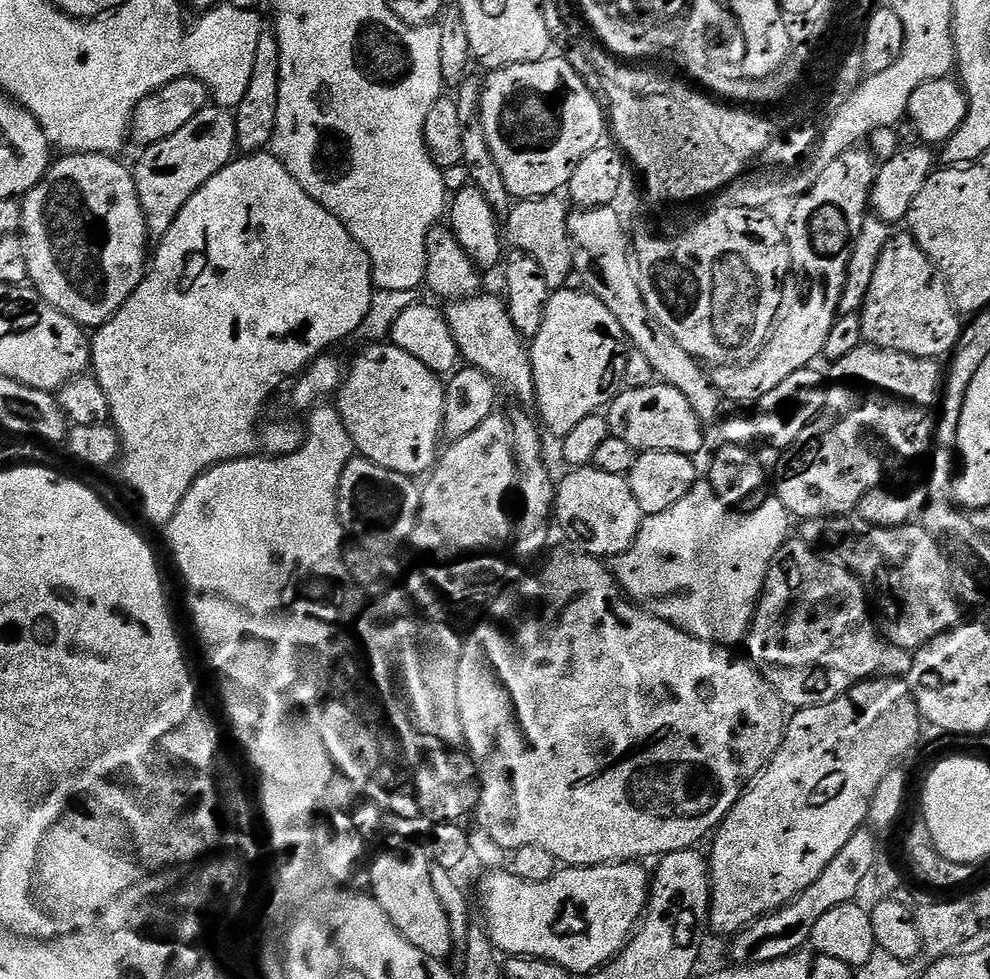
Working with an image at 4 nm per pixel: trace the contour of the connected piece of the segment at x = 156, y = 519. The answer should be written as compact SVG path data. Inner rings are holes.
M268 150L241 155L221 172L214 174L214 178L210 178L210 182L201 186L192 195L190 202L182 206L178 218L174 218L174 226L170 226L165 236L159 237L157 244L160 245L157 248L155 245L150 267L138 290L130 294L128 301L107 322L95 329L90 340L90 368L106 394L111 423L120 433L124 480L140 495L140 504L144 507L145 514L154 523L164 526L174 518L192 483L215 464L254 456L261 450L269 456L289 456L299 450L305 437L301 425L299 428L296 424L268 424L264 429L256 425L264 412L264 403L271 398L272 391L283 380L291 381L299 376L317 356L323 356L329 350L335 349L332 347L339 340L346 339L351 332L356 332L363 326L364 319L372 312L374 281L370 258L350 234L347 226L334 218L334 214L326 210L326 206L314 202L314 198L310 198L310 194L306 194L306 190L298 186L294 174L290 174L282 161Z

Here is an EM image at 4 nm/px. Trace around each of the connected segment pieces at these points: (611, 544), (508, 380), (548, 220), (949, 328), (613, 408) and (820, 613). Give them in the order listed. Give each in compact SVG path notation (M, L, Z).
M595 466L572 468L564 476L564 481L556 484L556 503L554 505L554 520L564 527L564 532L573 540L579 551L597 558L620 556L627 548L632 547L634 538L642 526L645 515L634 498L634 490L630 490L627 476L610 474Z
M484 295L449 300L443 309L456 345L460 348L463 363L482 369L497 385L504 387L505 384L522 403L528 404L524 406L535 405L534 366L529 345L522 339L520 332L514 330L507 303L501 297L499 300L496 296Z
M535 196L529 200L517 199L508 212L502 224L502 232L512 243L511 247L518 252L530 254L538 266L542 266L542 274L546 278L546 286L550 290L565 287L569 283L568 275L573 275L572 239L568 237L568 218L570 208L567 208L565 197Z
M911 234L903 235L889 239L874 272L870 294L866 294L864 307L858 313L864 340L923 360L947 357L960 340L962 313L932 259Z
M663 382L644 384L641 388L617 391L606 409L608 430L614 438L622 438L637 453L677 452L683 456L699 457L704 448L705 425L701 424L694 406L674 386Z
M790 538L781 546L766 574L764 593L760 596L746 641L747 659L756 665L792 710L834 702L861 680L875 677L886 649L877 621L875 624L868 613L870 596L863 582L843 563L836 561L835 564L816 552L819 551L813 545L799 538Z

